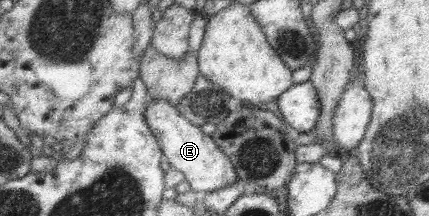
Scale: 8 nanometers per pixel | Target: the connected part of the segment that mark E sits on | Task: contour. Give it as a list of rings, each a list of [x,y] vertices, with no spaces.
[[[148,98],[142,113],[150,132],[159,144],[162,156],[171,168],[182,173],[190,186],[189,190],[200,196],[231,184],[238,178],[229,158],[221,152],[210,136],[203,134],[198,126],[181,116],[175,105],[163,99]]]

